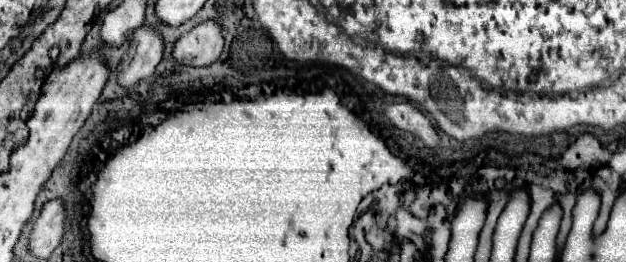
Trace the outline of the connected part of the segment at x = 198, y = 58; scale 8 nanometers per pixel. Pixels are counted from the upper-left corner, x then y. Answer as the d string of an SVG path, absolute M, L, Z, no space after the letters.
M206 21L176 41L172 57L184 67L208 67L220 57L222 45L224 39L220 27L214 21Z

